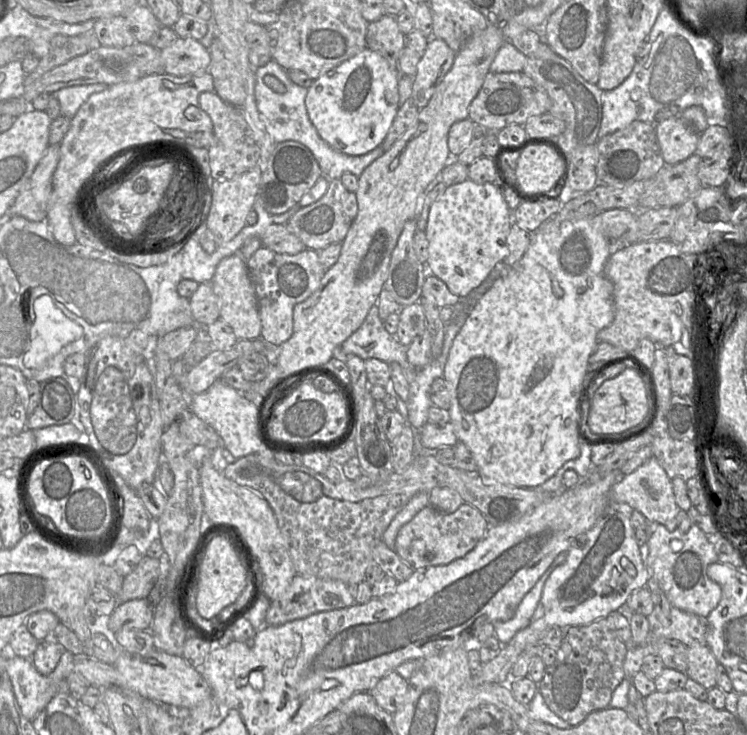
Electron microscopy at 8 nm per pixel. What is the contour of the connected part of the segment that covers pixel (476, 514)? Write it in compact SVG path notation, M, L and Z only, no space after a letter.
M464 502L453 513L445 513L427 505L399 529L394 551L414 571L446 565L474 549L489 526L483 514L469 503Z

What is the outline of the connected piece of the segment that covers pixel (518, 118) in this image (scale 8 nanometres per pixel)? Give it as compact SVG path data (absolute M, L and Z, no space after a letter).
M488 72L474 100L469 106L469 119L498 132L511 125L524 125L533 116L547 113L550 98L546 90L532 78L521 72Z

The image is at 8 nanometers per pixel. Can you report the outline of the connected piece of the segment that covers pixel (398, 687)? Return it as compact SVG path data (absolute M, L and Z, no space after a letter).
M396 671L382 677L370 691L376 703L390 714L394 714L402 706L407 692L408 680Z

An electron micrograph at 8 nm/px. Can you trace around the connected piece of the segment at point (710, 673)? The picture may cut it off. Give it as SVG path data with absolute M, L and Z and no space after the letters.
M707 645L690 646L687 654L688 678L694 680L706 690L714 688L716 682L716 669L718 662Z

